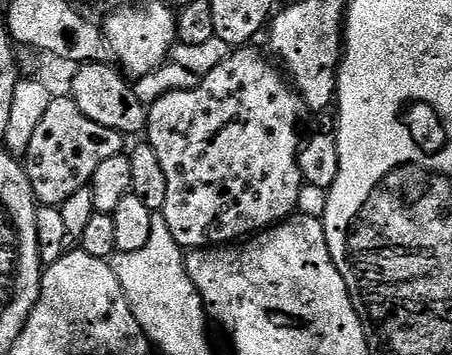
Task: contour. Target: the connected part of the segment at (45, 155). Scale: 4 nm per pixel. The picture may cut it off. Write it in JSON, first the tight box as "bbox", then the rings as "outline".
{"bbox":[23,96,123,207],"outline":[[[72,96],[52,98],[23,158],[25,174],[38,202],[59,207],[71,199],[75,191],[86,188],[99,163],[123,152],[121,141],[122,134],[111,127],[103,127],[103,123],[95,123],[95,119],[87,119]]]}

